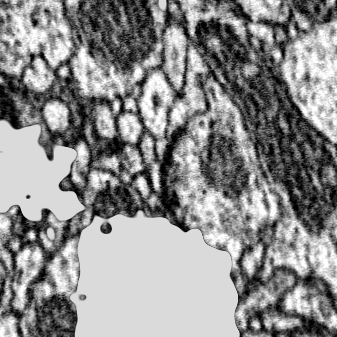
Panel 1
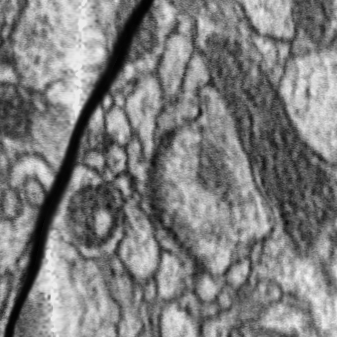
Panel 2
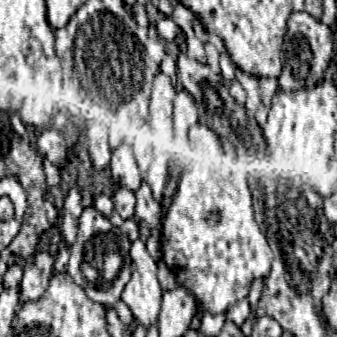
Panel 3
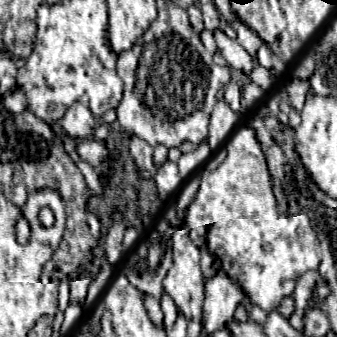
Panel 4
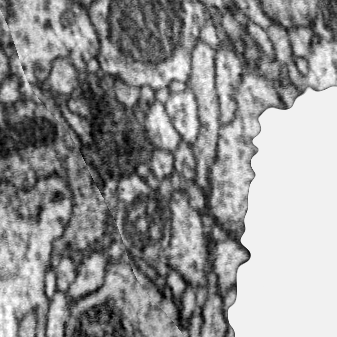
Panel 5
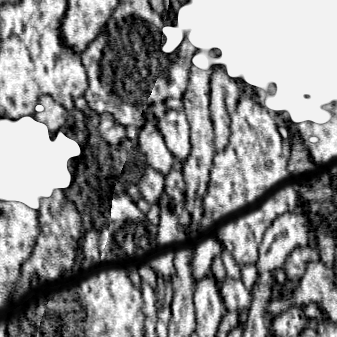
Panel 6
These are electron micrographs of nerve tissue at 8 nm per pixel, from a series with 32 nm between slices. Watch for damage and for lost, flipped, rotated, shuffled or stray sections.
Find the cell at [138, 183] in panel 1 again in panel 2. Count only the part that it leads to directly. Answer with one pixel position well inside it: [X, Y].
[123, 183]

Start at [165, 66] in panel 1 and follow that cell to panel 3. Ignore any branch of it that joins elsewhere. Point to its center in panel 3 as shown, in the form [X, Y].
[162, 103]

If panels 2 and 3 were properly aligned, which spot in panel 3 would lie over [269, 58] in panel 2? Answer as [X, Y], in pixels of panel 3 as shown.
[255, 95]

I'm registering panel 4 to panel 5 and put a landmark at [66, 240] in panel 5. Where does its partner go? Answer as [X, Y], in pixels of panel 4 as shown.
[55, 263]

